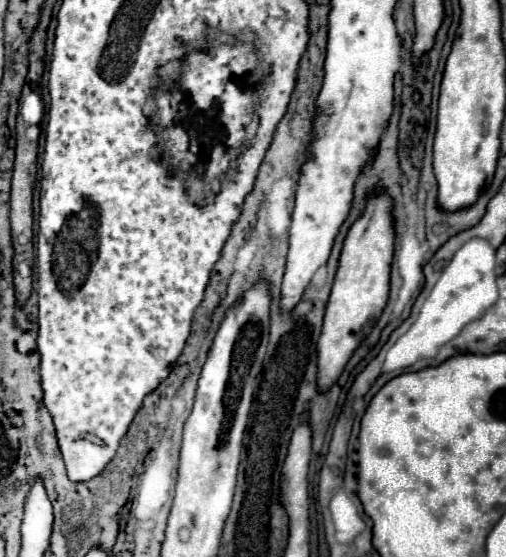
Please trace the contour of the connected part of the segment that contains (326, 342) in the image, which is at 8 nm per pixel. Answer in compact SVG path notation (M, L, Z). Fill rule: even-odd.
M377 195L367 201L363 217L349 229L331 297L327 303L321 337L317 341L317 391L329 391L359 343L373 331L389 297L389 271L393 261L393 217L391 197Z

